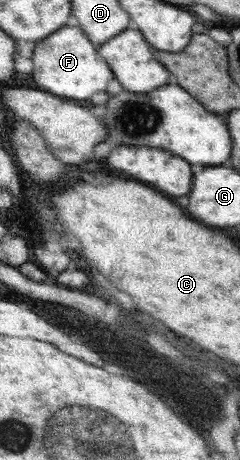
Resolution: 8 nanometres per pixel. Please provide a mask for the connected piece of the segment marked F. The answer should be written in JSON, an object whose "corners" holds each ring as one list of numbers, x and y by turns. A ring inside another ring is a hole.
{"corners":[[65,26,47,39,36,42,32,62,34,68,31,77,37,87,67,99,75,97,85,101,95,93,105,92,107,83,115,77,111,66,99,54,99,44,95,44,79,26]]}

